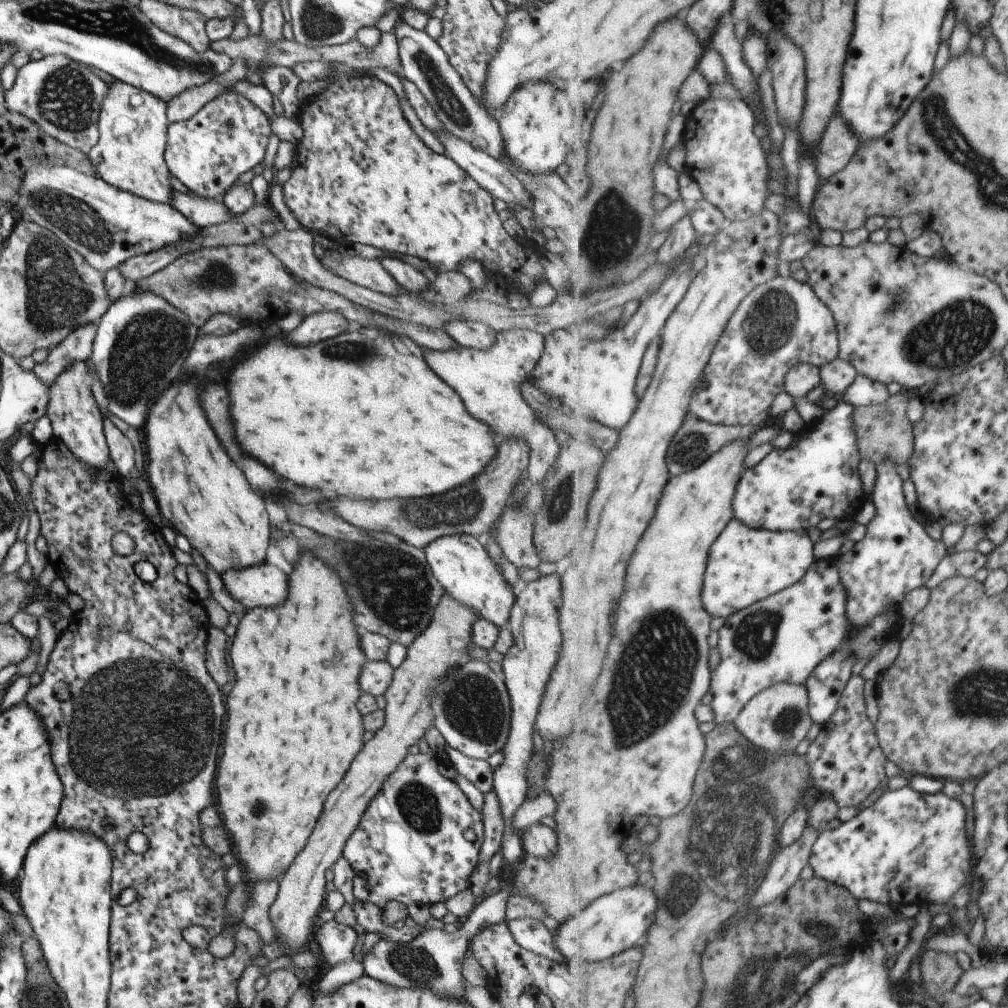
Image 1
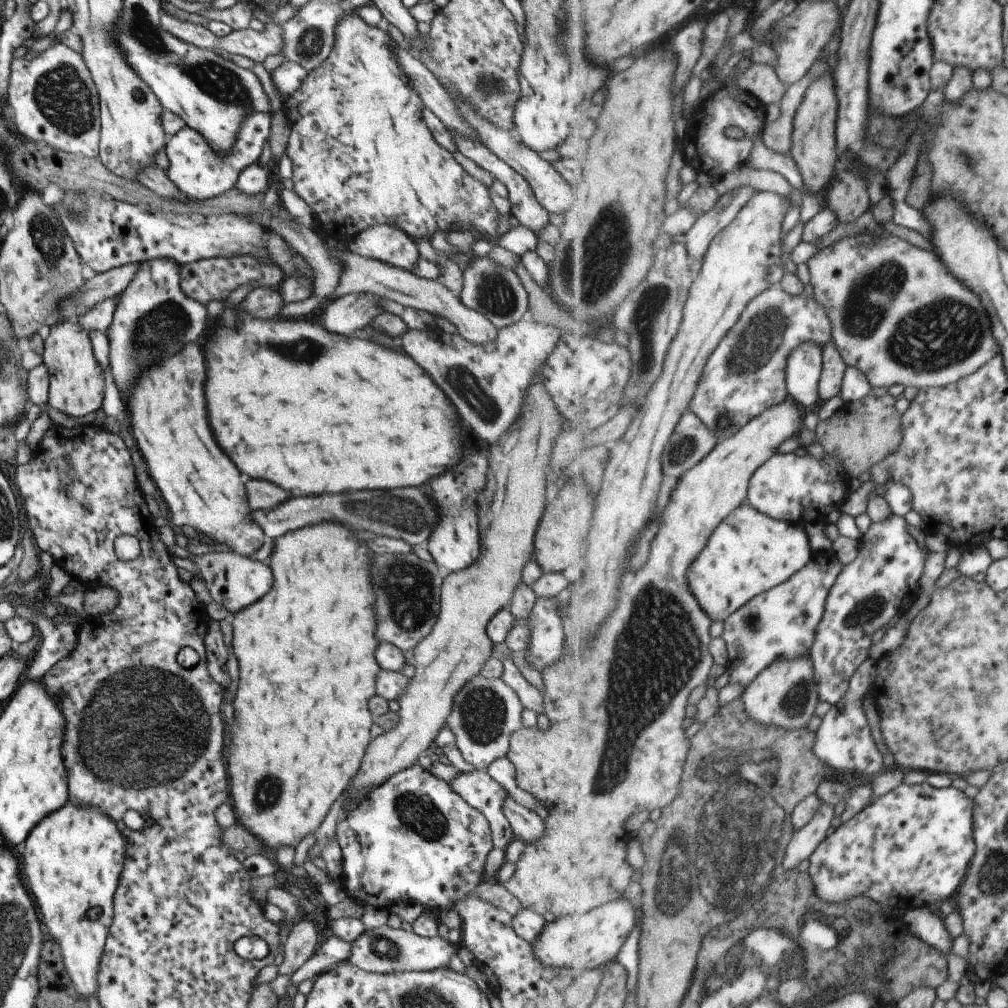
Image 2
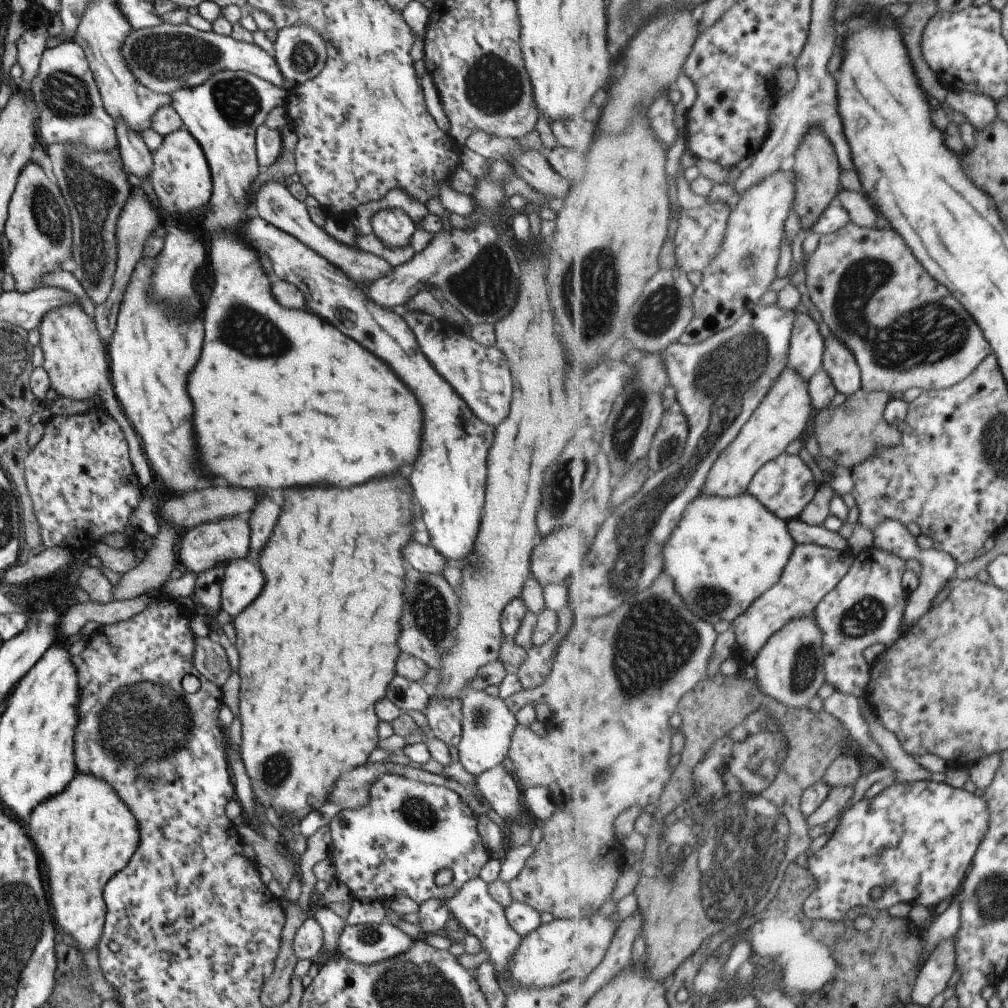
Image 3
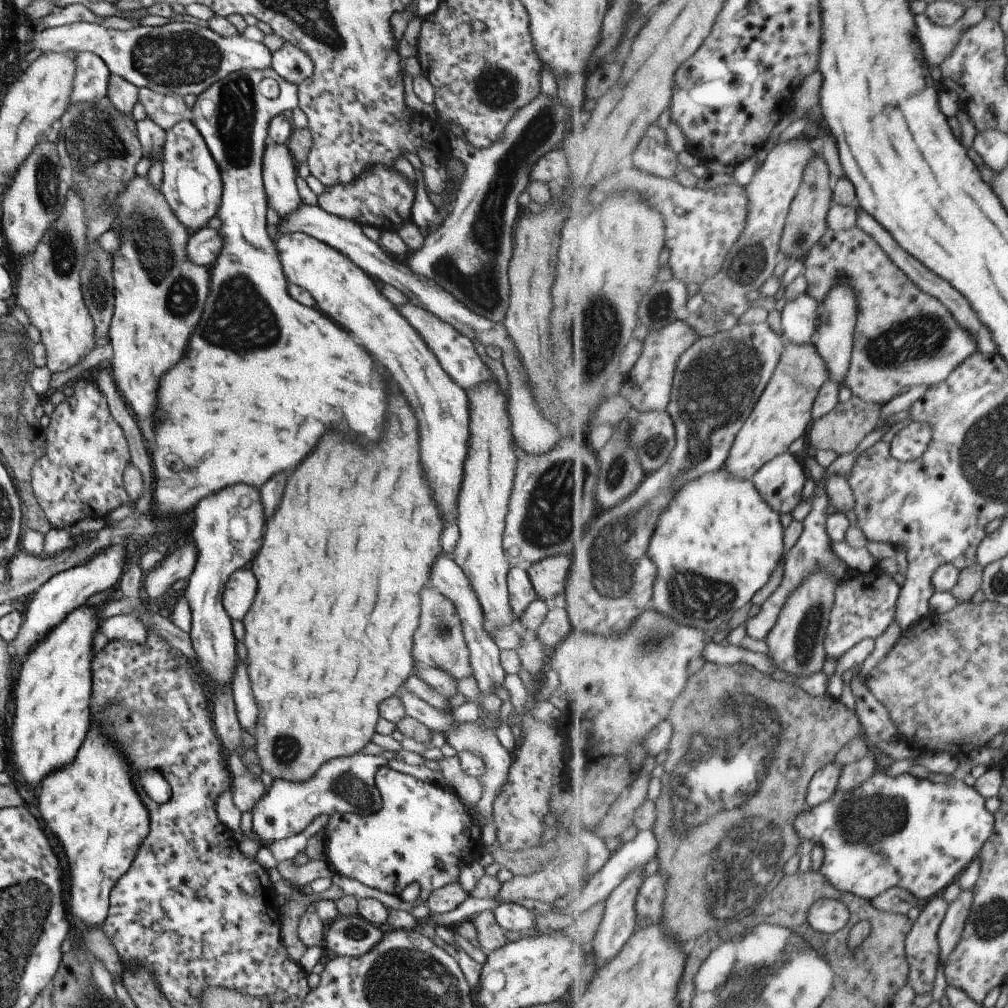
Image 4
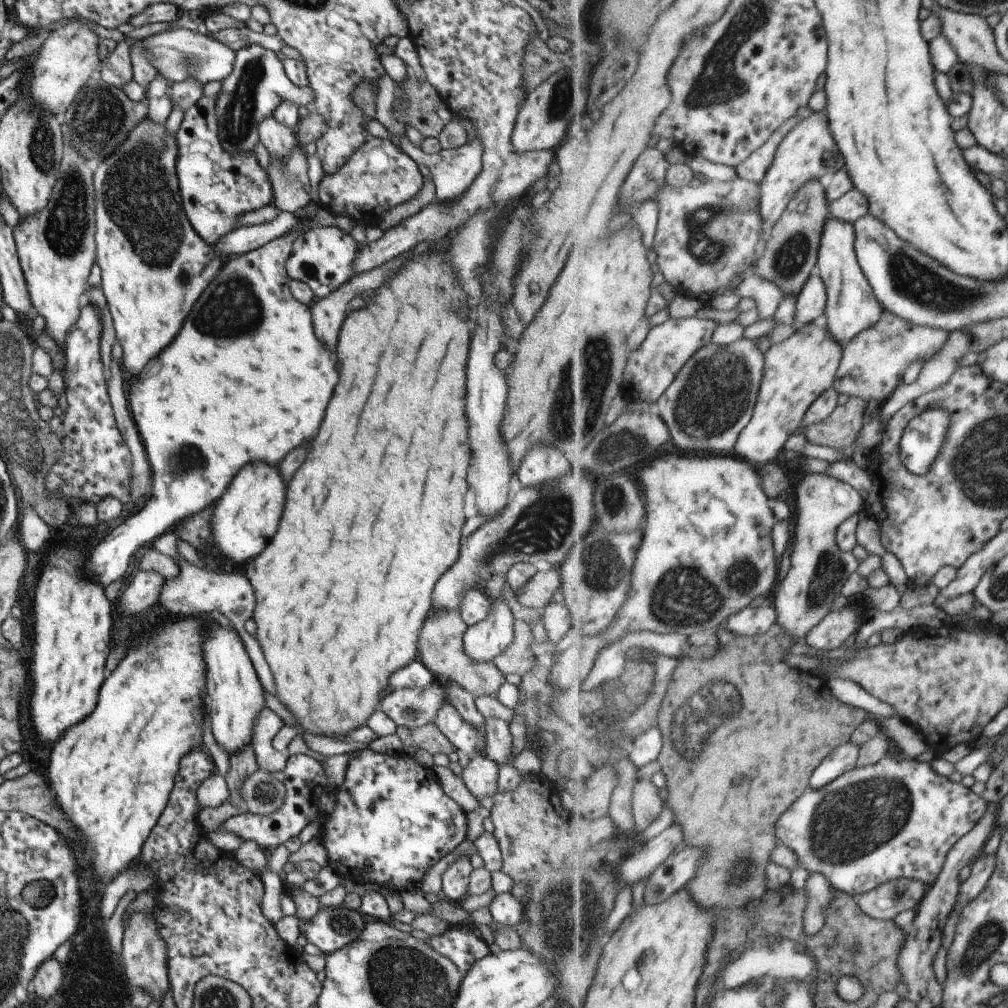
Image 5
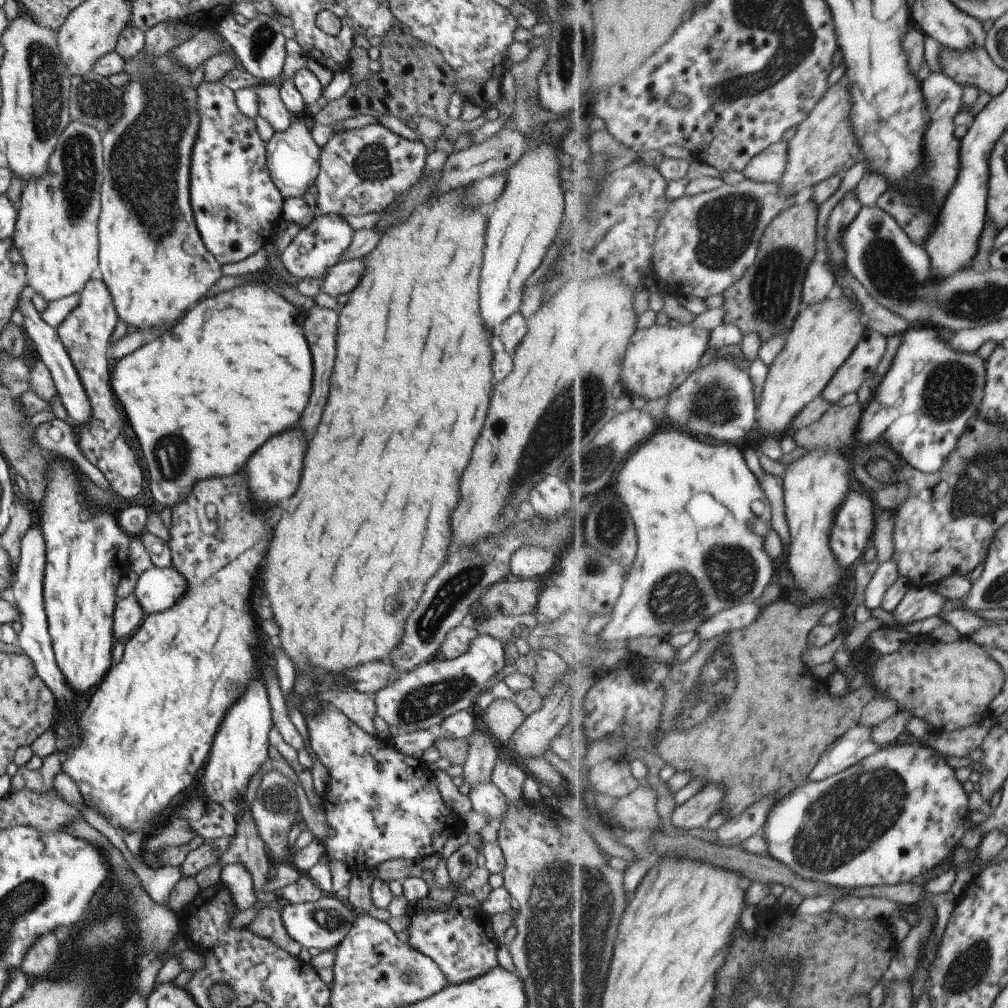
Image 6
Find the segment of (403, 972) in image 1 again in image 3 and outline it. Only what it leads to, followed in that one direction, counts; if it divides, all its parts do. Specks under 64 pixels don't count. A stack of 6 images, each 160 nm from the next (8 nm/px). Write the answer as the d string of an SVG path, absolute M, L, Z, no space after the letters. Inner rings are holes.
M389 921L347 925L341 929L336 950L347 960L370 965L406 951L415 939Z

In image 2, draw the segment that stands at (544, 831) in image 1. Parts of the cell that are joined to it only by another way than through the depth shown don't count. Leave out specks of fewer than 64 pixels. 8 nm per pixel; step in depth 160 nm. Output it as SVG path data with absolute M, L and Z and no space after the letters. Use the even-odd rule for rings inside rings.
M505 795L502 811L508 820L514 839L521 840L525 844L533 843L543 834L544 820L511 796Z

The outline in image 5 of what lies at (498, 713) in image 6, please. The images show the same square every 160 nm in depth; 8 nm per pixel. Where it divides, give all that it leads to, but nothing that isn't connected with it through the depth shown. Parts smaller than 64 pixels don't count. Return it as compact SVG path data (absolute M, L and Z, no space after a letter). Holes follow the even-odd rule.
M457 611L427 612L424 624L418 634L417 660L436 678L456 682L472 696L485 695L496 698L504 675L492 662L472 661L463 650L464 630L468 626Z

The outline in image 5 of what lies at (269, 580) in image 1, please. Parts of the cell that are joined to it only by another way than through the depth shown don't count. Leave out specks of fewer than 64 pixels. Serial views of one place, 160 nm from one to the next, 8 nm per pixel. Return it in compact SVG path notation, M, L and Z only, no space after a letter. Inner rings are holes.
M166 530L152 541L152 548L157 552L167 555L168 557L171 556L171 558L173 557L175 560L179 561L179 576L177 576L177 578L173 577L171 580L164 580L159 589L158 600L159 604L161 604L161 608L163 608L165 612L169 612L169 614L179 614L179 616L191 616L191 614L193 614L193 616L201 616L203 612L209 612L209 610L215 610L215 608L217 608L219 612L223 612L223 614L233 622L233 627L242 640L259 682L268 693L275 694L272 675L258 643L246 633L243 628L245 620L251 616L251 612L253 612L253 608L255 608L255 598L253 598L253 590L251 590L249 582L247 582L241 574L219 572L219 574L215 576L215 572L211 572L211 570L199 570L199 568L191 566L189 562L177 558L175 546L177 538L173 530Z

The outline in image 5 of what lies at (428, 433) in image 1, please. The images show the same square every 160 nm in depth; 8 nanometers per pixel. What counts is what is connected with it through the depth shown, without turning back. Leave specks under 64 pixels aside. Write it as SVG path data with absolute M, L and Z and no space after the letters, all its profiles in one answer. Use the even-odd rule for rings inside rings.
M249 44L234 52L232 71L224 78L221 90L214 98L220 143L228 155L242 155L253 151L258 140L257 124L262 118L271 115L277 103L293 101L297 106L305 106L314 100L309 87L296 87L285 76L282 62L272 50L260 44ZM319 208L312 214L310 224L307 214L291 230L263 246L224 259L215 278L197 298L193 312L185 316L185 322L169 348L151 358L139 376L135 375L131 382L126 383L128 409L133 414L151 470L150 492L140 510L123 518L115 530L90 548L84 569L94 583L104 588L115 580L121 580L127 564L133 560L135 550L147 546L149 541L166 530L171 530L185 514L205 508L213 498L217 500L241 466L255 460L277 464L289 452L289 448L299 446L313 436L337 382L337 370L335 360L323 352L311 332L310 310L291 294L284 264L298 234L313 227L330 226L349 233L353 223L365 229L366 222L357 222Z

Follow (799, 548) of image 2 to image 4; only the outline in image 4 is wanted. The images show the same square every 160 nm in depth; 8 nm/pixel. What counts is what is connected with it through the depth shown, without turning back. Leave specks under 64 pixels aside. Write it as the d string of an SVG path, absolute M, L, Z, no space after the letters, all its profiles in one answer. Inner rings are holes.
M725 466L680 487L661 513L648 550L658 570L652 608L672 618L677 624L702 631L715 630L729 622L735 610L749 604L751 598L769 582L773 570L779 564L785 540L785 530L779 515L761 496L752 478L736 479Z

